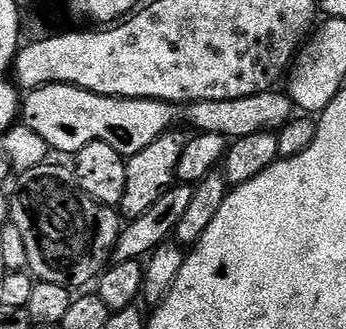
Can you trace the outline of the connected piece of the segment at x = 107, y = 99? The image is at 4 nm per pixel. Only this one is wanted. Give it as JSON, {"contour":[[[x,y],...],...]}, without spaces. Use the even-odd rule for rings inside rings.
{"contour":[[[46,84],[44,88],[30,89],[21,100],[21,124],[33,130],[47,143],[48,149],[74,154],[89,142],[109,142],[117,154],[130,158],[133,154],[141,154],[145,146],[157,142],[166,132],[172,131],[179,120],[180,109],[169,100],[123,100],[119,96],[98,96],[84,88],[68,84]]]}

